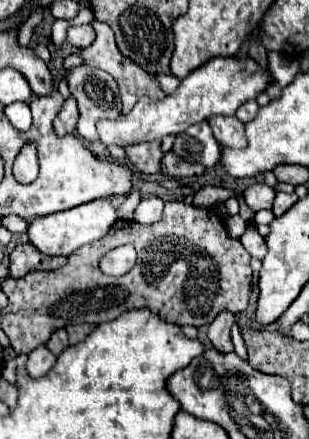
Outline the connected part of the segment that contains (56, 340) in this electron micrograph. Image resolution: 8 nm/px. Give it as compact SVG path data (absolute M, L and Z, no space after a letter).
M57 329L57 333L53 333L51 339L49 339L45 345L47 345L55 355L59 355L63 349L69 347L69 343L67 343L67 331L65 331L65 329Z

